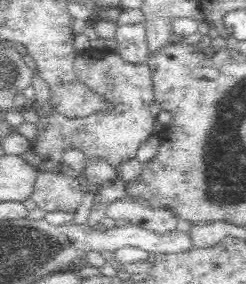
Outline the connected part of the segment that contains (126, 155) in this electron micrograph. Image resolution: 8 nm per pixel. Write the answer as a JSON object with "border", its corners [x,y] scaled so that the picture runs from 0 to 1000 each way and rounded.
{"border":[[[455,180],[439,190],[382,190],[374,201],[358,197],[358,183],[317,190],[297,211],[297,236],[337,310],[415,335],[451,380],[431,394],[309,419],[244,398],[220,373],[183,373],[150,391],[163,419],[142,430],[146,486],[102,518],[154,556],[154,606],[252,613],[252,535],[321,528],[354,563],[419,563],[480,613],[496,577],[545,563],[577,500],[593,500],[638,461],[610,398],[610,366],[634,356],[610,236],[593,225],[520,225]]]}

